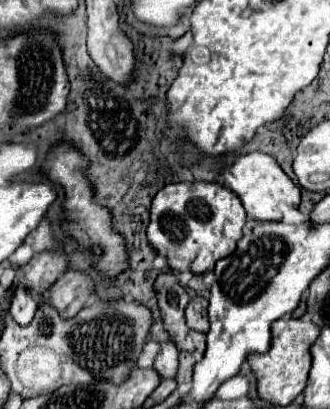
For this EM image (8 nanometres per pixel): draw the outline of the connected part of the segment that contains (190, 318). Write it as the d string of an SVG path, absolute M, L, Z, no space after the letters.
M195 297L187 309L185 309L185 321L191 329L199 331L199 333L207 333L209 331L209 317L207 317L207 299L203 297Z

